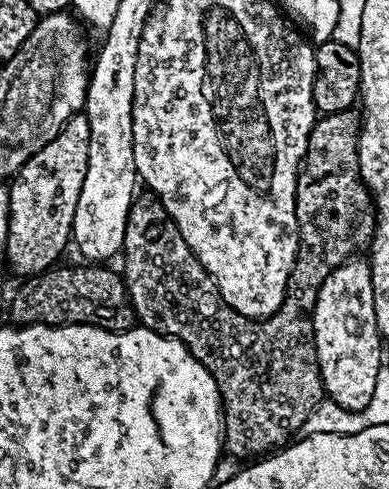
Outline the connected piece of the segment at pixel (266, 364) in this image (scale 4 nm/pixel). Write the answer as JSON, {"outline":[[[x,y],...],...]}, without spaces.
{"outline":[[[355,111],[329,113],[316,120],[309,135],[307,154],[303,156],[295,192],[295,210],[299,220],[299,250],[295,256],[295,268],[289,275],[287,294],[281,307],[264,320],[253,321],[242,317],[223,302],[223,296],[219,294],[219,288],[207,273],[207,268],[193,255],[189,243],[181,239],[177,223],[173,223],[158,197],[139,195],[132,204],[121,250],[121,276],[127,282],[127,294],[136,322],[144,329],[176,337],[207,368],[209,375],[213,375],[223,400],[225,449],[236,459],[255,459],[288,444],[302,430],[305,419],[321,400],[323,380],[319,374],[313,335],[317,295],[321,291],[321,283],[325,283],[337,266],[352,260],[358,249],[368,248],[373,232],[371,194],[359,177],[360,122],[360,114]]]}

